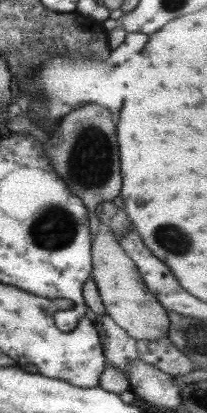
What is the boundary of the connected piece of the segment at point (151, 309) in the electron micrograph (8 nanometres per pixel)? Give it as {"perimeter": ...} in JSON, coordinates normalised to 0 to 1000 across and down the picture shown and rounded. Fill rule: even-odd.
{"perimeter":[[[473,567],[444,588],[449,663],[512,758],[599,794],[628,818],[662,826],[744,828],[802,818],[821,801],[812,755],[720,705],[676,651],[628,627],[570,579],[546,567]]]}

